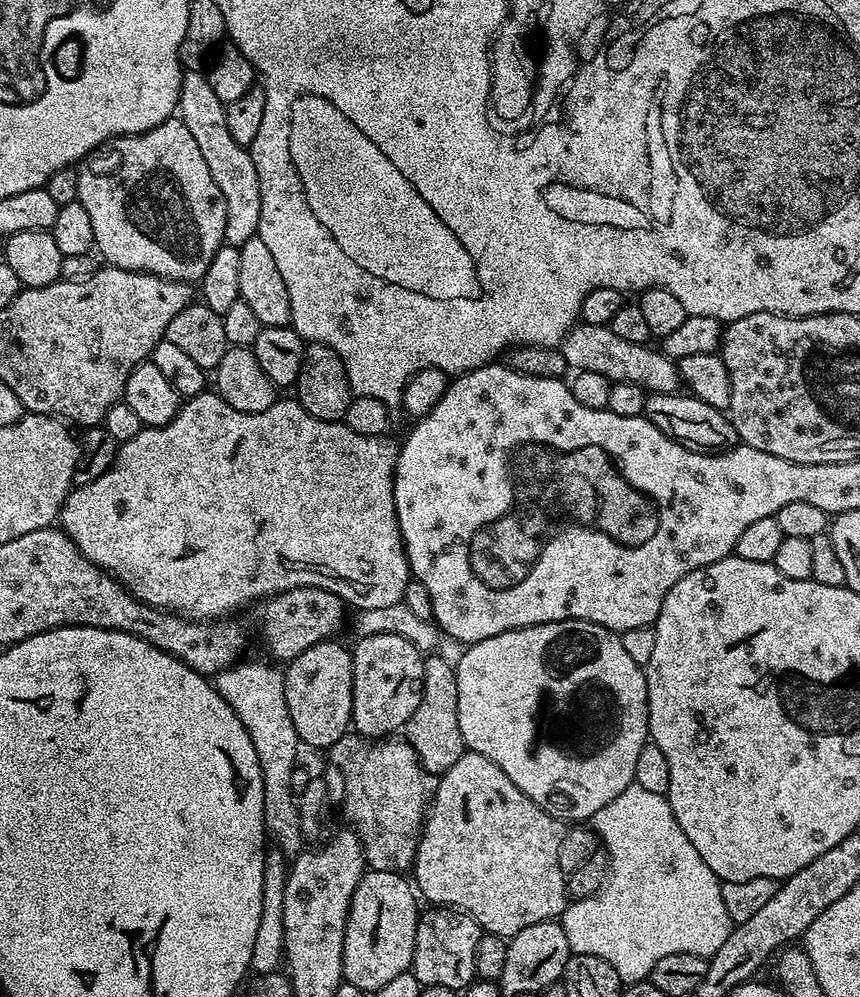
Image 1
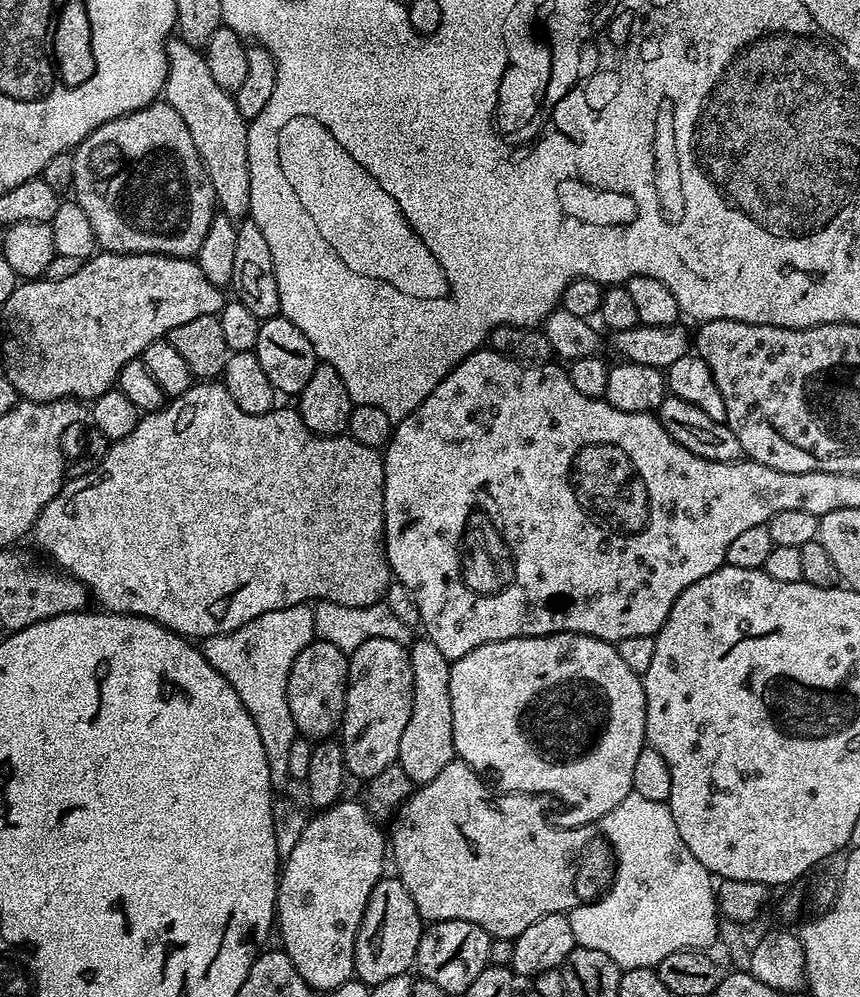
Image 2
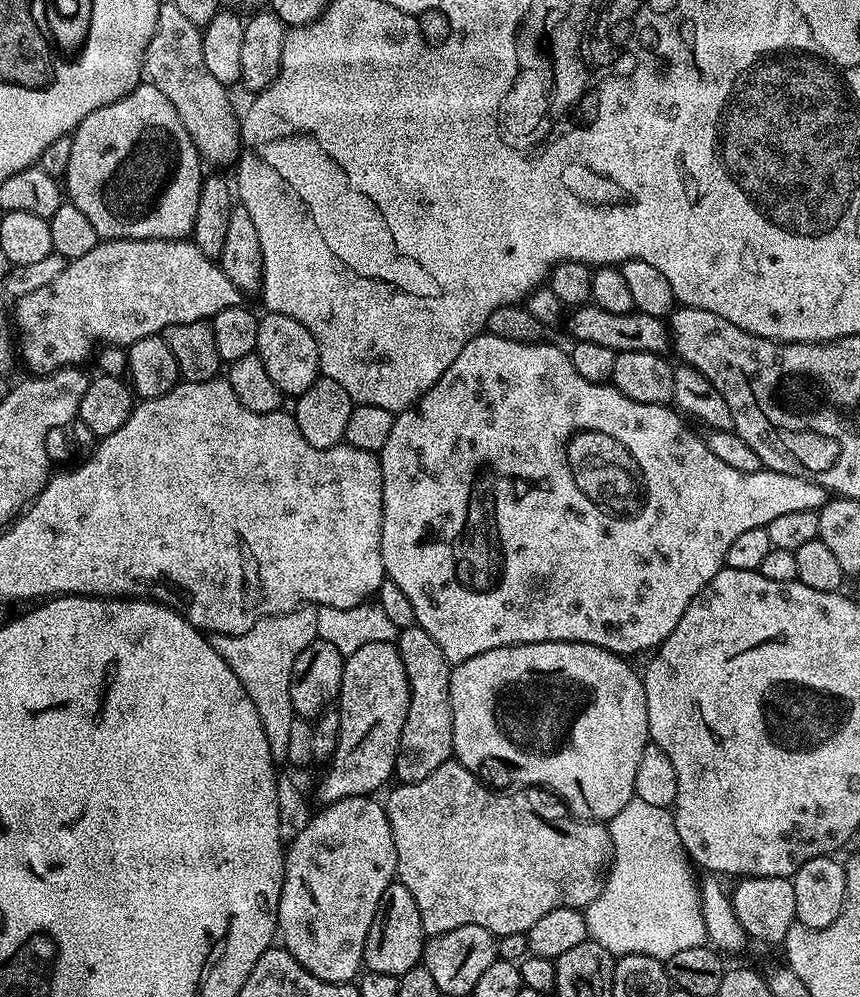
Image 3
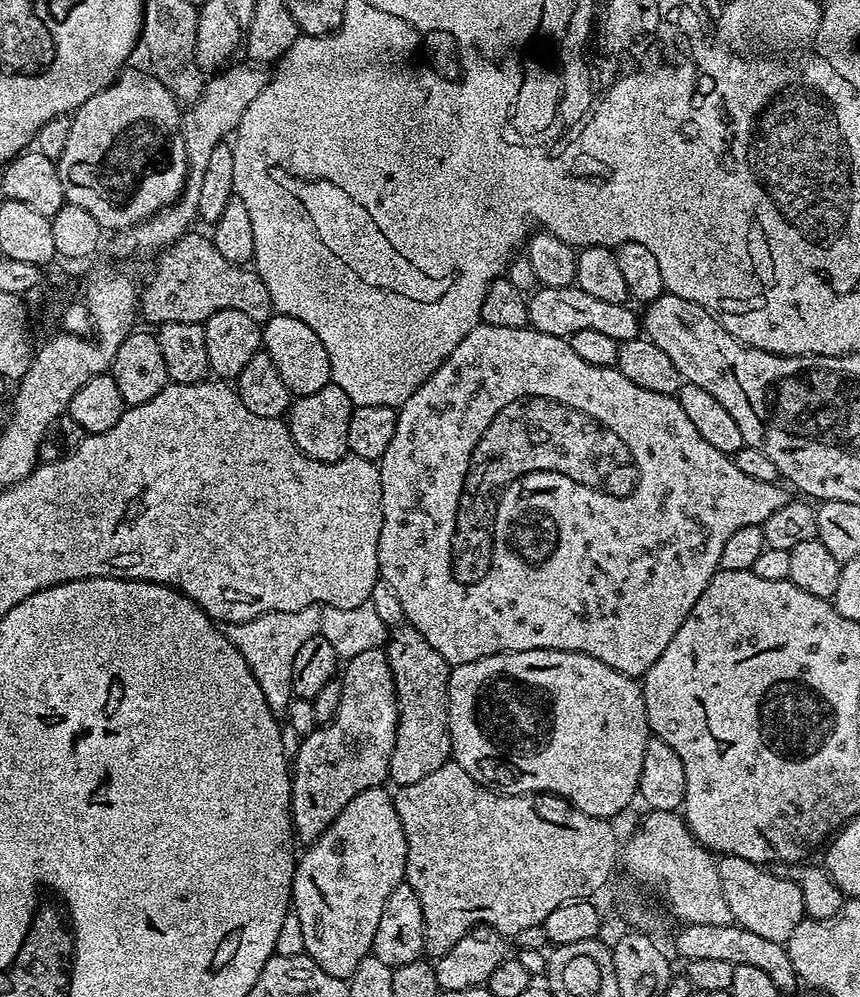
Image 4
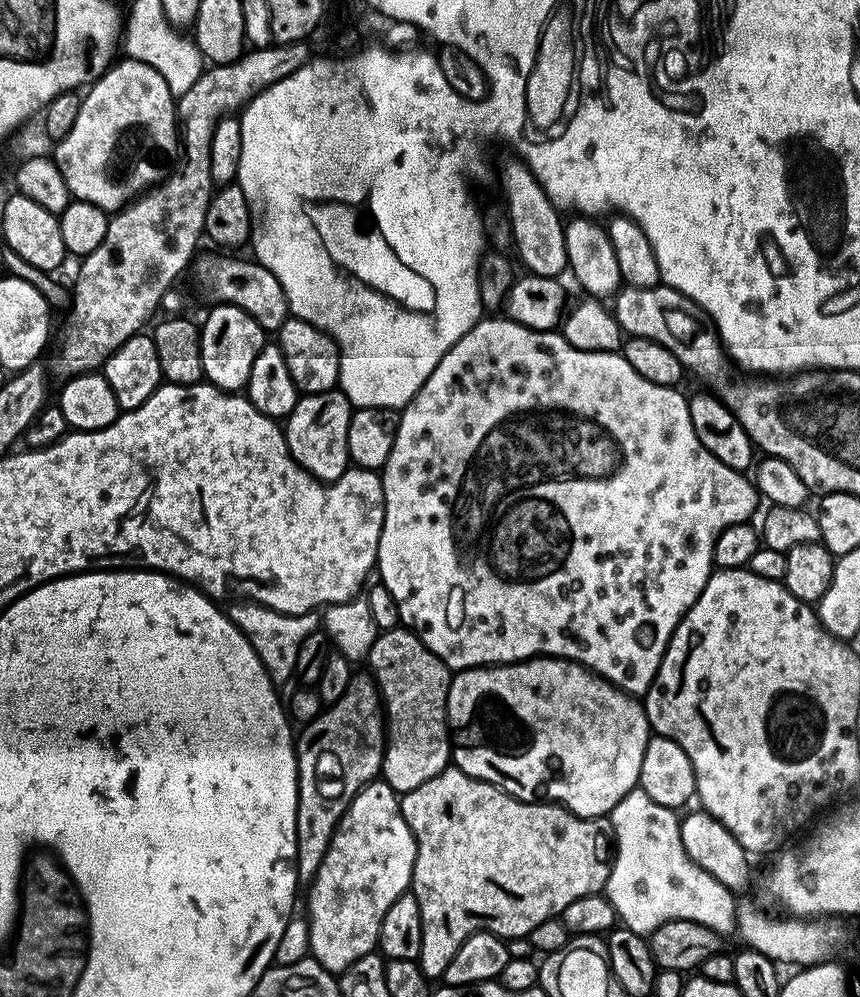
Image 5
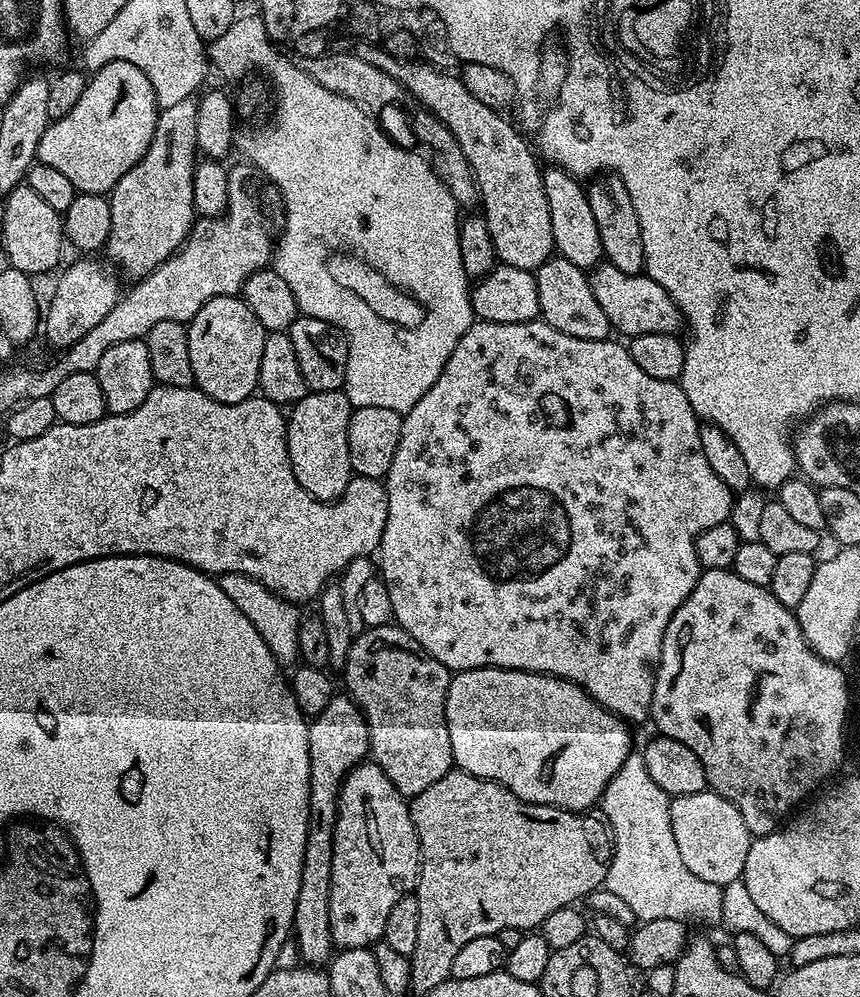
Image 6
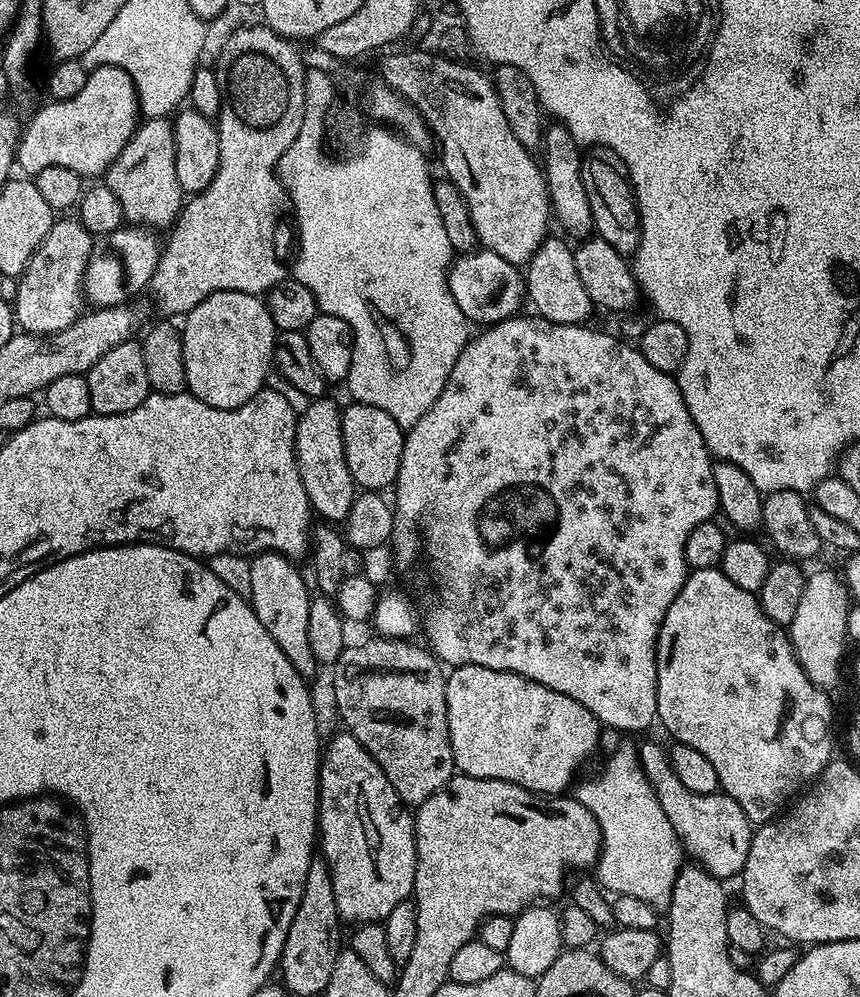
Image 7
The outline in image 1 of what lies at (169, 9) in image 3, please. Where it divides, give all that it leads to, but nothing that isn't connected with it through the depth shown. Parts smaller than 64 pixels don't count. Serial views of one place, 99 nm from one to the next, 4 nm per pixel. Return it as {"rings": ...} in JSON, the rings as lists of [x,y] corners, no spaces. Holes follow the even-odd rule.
{"rings":[[[185,71],[181,75],[178,119],[186,126],[186,130],[190,130],[198,150],[202,150],[212,184],[218,186],[220,197],[226,202],[224,244],[239,249],[260,230],[262,194],[258,186],[258,170],[254,170],[251,151],[245,145],[234,142],[231,137],[230,126],[226,126],[226,105],[218,98],[218,94],[214,94],[203,71]]]}

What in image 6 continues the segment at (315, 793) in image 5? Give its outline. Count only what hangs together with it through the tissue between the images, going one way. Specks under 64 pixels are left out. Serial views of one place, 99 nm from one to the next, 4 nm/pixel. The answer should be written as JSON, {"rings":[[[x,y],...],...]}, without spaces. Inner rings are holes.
{"rings":[[[336,694],[326,706],[324,712],[318,713],[308,726],[308,749],[310,750],[310,814],[306,830],[306,854],[302,862],[302,878],[298,886],[298,898],[294,906],[292,932],[296,952],[303,963],[308,966],[324,966],[329,963],[334,952],[330,934],[330,886],[332,885],[332,832],[336,828],[336,805],[340,798],[340,785],[345,776],[369,755],[368,724],[358,705],[347,694]]]}

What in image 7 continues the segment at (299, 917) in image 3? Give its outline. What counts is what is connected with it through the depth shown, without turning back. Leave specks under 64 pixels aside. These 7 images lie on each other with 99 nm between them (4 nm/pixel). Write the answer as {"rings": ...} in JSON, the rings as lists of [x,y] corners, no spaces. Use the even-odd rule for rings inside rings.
{"rings":[[[347,730],[327,741],[320,761],[320,814],[318,817],[318,844],[324,852],[334,886],[334,902],[341,921],[349,925],[383,922],[403,900],[413,895],[416,886],[416,825],[414,816],[404,801],[398,798],[394,786],[382,774],[378,762]]]}

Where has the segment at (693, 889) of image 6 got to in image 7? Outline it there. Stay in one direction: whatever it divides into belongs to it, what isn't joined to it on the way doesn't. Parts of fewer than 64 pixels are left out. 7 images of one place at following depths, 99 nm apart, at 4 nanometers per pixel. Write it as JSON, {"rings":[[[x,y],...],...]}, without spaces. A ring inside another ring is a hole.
{"rings":[[[635,743],[618,745],[613,750],[612,757],[605,762],[600,777],[590,781],[589,784],[579,784],[575,785],[574,798],[582,802],[582,806],[586,806],[590,814],[594,814],[600,827],[600,858],[594,868],[600,887],[616,896],[642,898],[642,902],[657,910],[667,909],[672,900],[676,876],[682,867],[680,861],[682,849],[674,826],[670,826],[670,818],[662,814],[662,806],[642,770],[637,745]]]}

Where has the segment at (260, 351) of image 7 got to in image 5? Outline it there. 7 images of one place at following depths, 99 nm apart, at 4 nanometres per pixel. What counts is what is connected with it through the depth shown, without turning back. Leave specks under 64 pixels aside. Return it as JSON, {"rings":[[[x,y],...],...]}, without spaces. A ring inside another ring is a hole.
{"rings":[[[217,303],[212,307],[216,308],[210,309],[204,324],[202,320],[199,325],[204,380],[224,392],[236,394],[248,387],[250,366],[254,366],[258,350],[266,343],[266,329],[238,306]]]}

